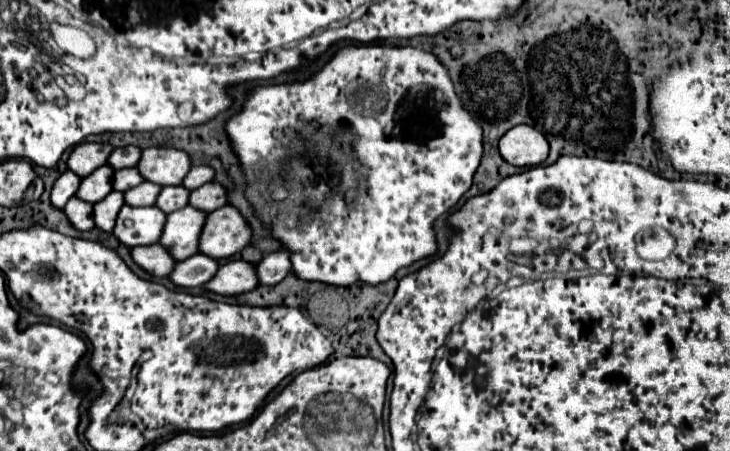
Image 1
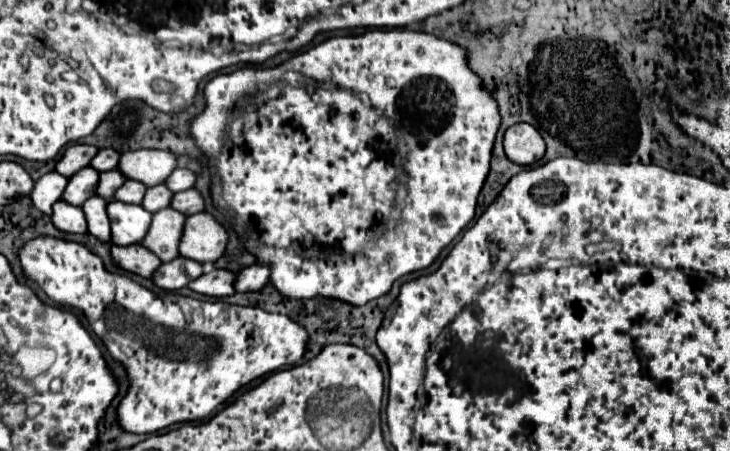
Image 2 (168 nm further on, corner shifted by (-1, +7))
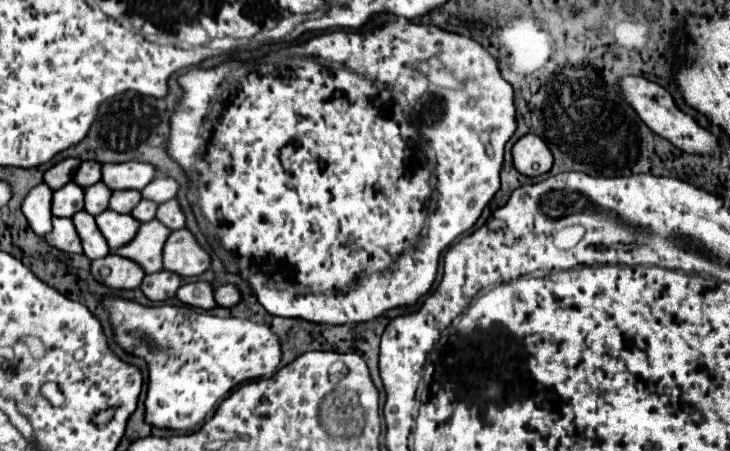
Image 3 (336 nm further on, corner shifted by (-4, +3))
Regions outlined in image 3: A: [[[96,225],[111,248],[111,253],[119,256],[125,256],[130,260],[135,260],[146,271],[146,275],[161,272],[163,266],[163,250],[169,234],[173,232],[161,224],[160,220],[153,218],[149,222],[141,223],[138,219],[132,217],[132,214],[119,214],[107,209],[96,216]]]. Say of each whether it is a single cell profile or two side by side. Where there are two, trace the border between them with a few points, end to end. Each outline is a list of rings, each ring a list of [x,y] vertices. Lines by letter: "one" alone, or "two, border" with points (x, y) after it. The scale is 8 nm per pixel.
A: two, border (141, 223), (133, 239), (121, 247), (111, 250)

